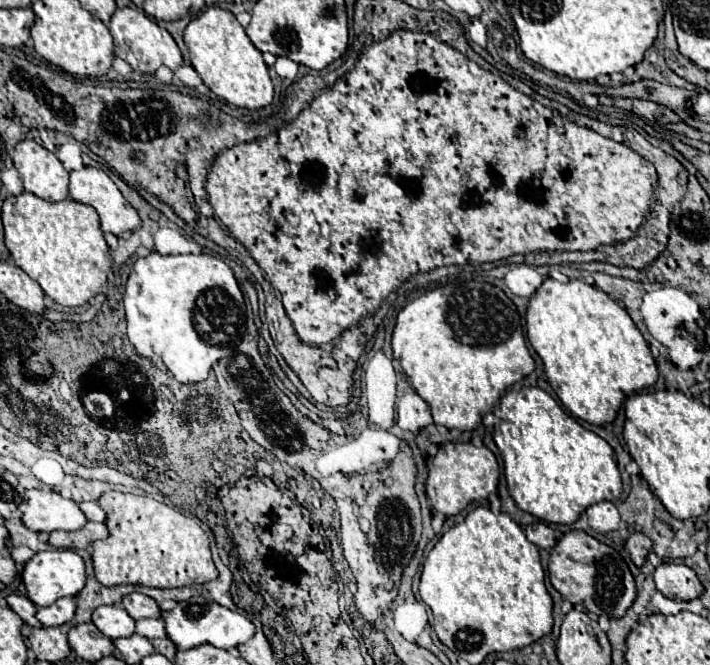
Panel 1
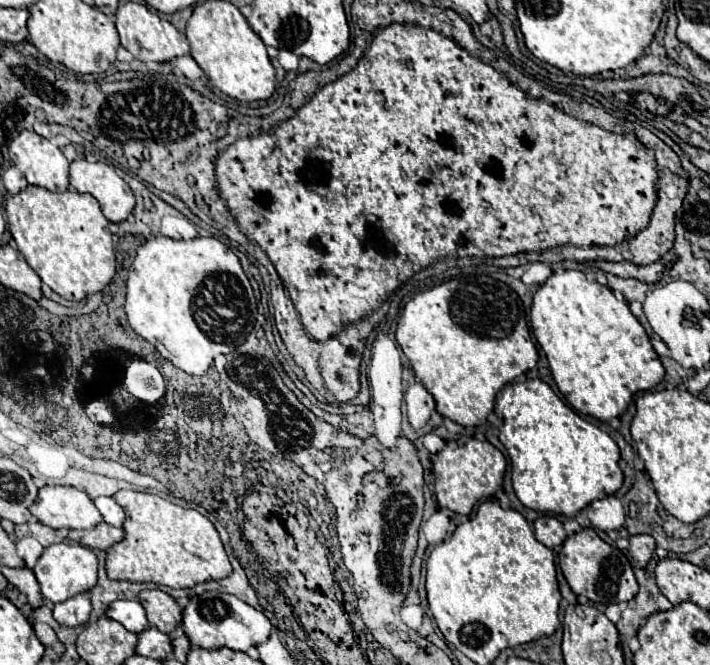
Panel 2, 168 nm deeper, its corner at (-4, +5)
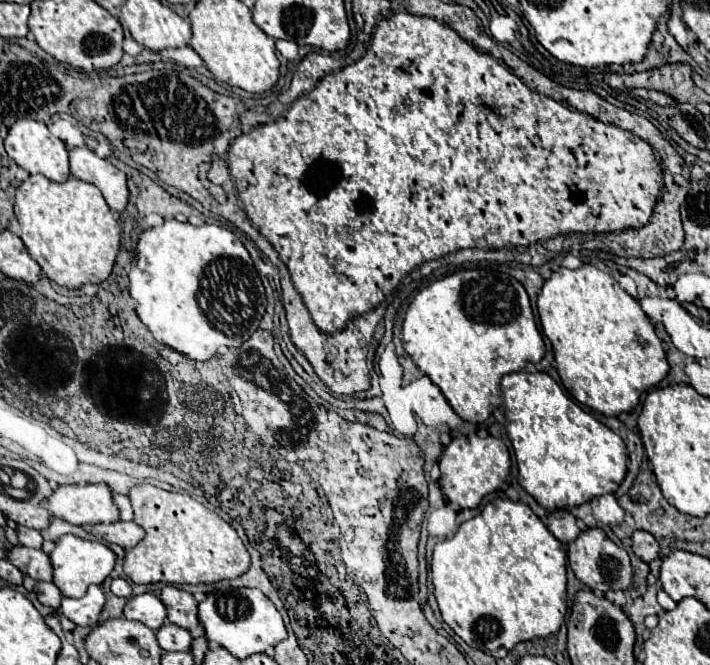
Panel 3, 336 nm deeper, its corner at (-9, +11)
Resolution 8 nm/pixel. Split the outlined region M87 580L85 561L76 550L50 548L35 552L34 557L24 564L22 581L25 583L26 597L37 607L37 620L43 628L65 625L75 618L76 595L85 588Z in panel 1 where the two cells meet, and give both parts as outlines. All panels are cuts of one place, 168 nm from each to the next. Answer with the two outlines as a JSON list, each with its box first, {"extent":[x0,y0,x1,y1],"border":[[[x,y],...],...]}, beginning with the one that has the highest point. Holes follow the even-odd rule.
[{"extent":[22,548,87,607],"border":[[[50,548],[35,552],[34,557],[24,564],[22,581],[25,583],[26,597],[29,597],[36,607],[48,607],[62,597],[73,597],[85,588],[87,580],[85,561],[76,550]]]},{"extent":[36,597,76,628],"border":[[[62,597],[53,605],[37,608],[36,616],[43,628],[57,627],[72,621],[76,609],[76,600],[73,597]]]}]

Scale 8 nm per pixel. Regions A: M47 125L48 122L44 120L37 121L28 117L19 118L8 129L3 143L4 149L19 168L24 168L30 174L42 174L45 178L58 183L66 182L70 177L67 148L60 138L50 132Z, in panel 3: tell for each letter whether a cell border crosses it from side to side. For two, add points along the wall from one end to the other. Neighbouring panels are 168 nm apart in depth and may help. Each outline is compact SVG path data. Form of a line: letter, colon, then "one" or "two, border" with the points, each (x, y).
A: one

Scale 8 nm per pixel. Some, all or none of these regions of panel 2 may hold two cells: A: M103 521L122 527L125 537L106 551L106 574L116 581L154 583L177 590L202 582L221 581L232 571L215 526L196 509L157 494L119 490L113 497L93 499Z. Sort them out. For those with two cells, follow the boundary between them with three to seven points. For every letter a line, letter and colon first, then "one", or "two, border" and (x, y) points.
A: two, border (113, 497), (114, 501), (124, 512), (122, 526)

